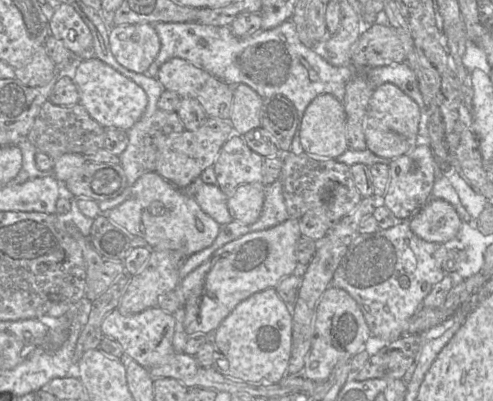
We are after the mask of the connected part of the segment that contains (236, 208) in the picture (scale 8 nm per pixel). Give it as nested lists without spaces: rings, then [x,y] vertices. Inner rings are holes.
[[[258,182],[243,184],[228,197],[228,209],[234,221],[250,225],[259,219],[265,200],[265,186]]]

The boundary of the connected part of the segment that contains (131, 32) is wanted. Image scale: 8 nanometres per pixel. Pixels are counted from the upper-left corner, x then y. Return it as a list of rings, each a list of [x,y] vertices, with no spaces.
[[[124,24],[109,30],[109,44],[116,60],[128,70],[146,73],[161,43],[154,24]]]

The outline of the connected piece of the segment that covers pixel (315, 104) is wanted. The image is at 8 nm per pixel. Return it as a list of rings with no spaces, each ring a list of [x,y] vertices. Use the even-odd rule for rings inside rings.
[[[328,93],[315,97],[300,120],[299,137],[306,154],[336,159],[344,153],[348,144],[343,103]]]

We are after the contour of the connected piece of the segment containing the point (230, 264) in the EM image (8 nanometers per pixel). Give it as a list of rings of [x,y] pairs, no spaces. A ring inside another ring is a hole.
[[[288,218],[274,227],[251,232],[229,242],[216,250],[206,262],[182,279],[179,286],[184,296],[185,316],[183,327],[187,335],[198,332],[214,332],[240,302],[257,292],[275,288],[284,277],[294,274],[298,266],[295,247],[301,237],[299,220]]]

